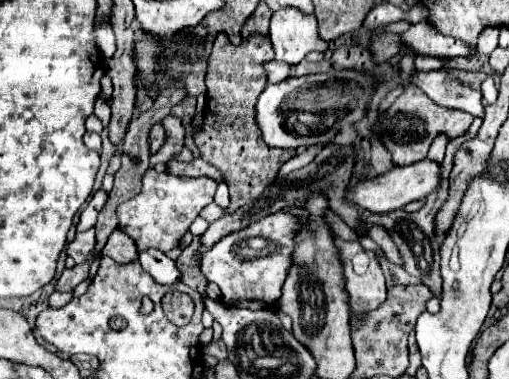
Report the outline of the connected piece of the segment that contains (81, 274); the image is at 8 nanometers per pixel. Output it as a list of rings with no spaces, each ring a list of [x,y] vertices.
[[[88,259],[88,261],[84,261],[84,263],[80,263],[80,265],[74,265],[74,267],[70,267],[70,269],[66,267],[66,269],[62,271],[62,275],[60,275],[60,279],[58,279],[56,287],[60,287],[62,291],[74,289],[80,281],[88,279],[88,273],[90,273],[90,263],[92,263],[92,259]]]

